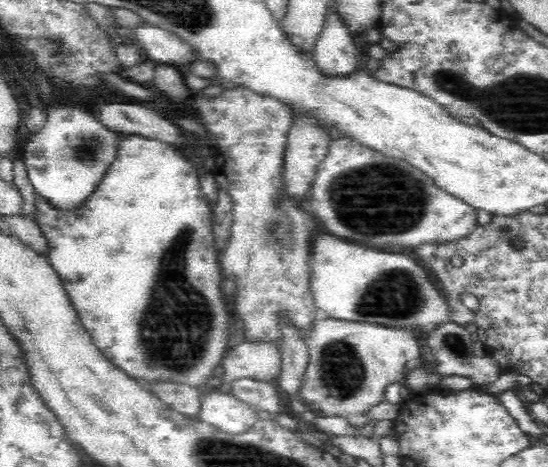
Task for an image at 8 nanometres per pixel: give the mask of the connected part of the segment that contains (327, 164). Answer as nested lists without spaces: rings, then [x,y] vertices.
[[[343,136],[341,139],[332,141],[325,159],[317,168],[316,177],[309,188],[307,200],[309,201],[309,207],[311,207],[311,215],[314,218],[319,217],[325,223],[325,231],[329,231],[329,235],[337,235],[341,239],[357,239],[357,243],[369,243],[369,248],[379,247],[383,249],[383,247],[387,247],[389,251],[405,251],[405,247],[421,247],[423,243],[457,242],[466,238],[479,225],[477,222],[478,211],[475,208],[468,205],[460,197],[451,195],[448,191],[441,189],[424,171],[404,159],[385,155],[377,148],[366,147],[365,144],[361,144],[360,141],[351,136]]]

